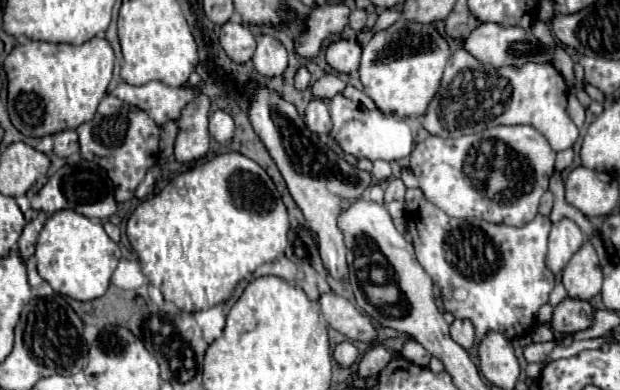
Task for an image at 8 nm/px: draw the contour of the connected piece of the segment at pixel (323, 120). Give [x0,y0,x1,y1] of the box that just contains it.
[305,99,331,135]

